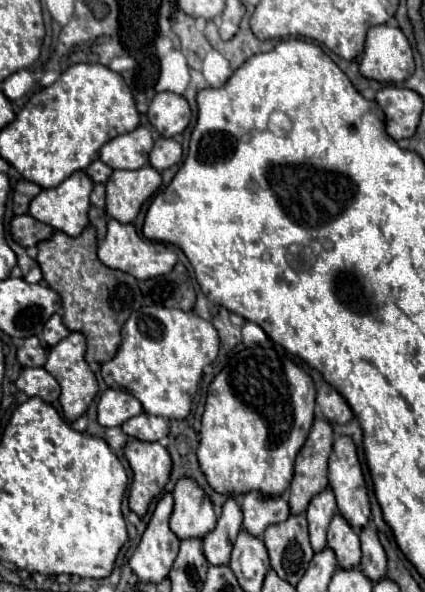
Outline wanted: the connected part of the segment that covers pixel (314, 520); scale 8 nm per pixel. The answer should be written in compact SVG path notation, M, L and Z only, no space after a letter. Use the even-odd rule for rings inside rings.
M327 487L325 491L321 491L317 497L313 497L313 501L307 507L307 521L309 521L309 537L311 537L311 547L315 553L325 549L325 535L327 535L327 527L333 519L337 511L337 503L335 503L335 495L331 491L331 487Z

